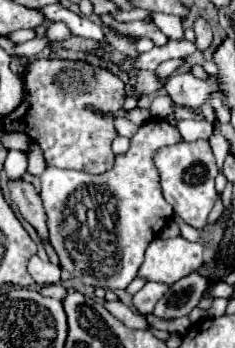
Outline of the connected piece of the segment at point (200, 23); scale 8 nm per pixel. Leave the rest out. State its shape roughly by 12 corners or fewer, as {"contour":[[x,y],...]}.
{"contour":[[204,18],[194,22],[196,48],[208,50],[212,28]]}

